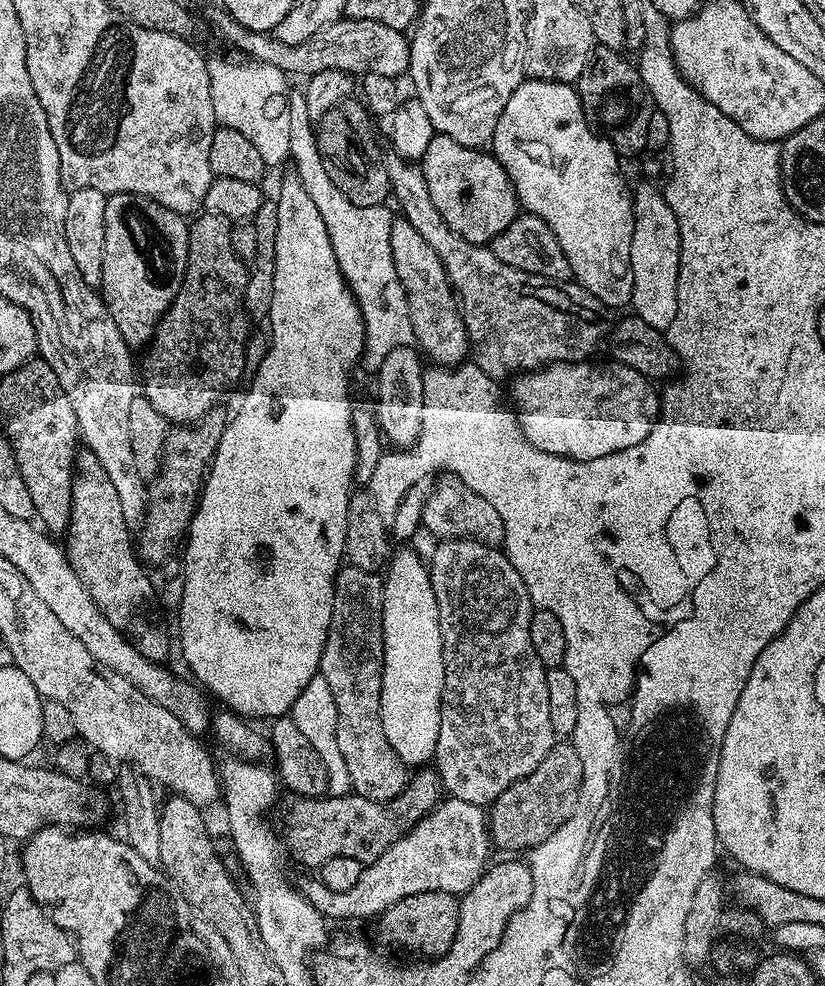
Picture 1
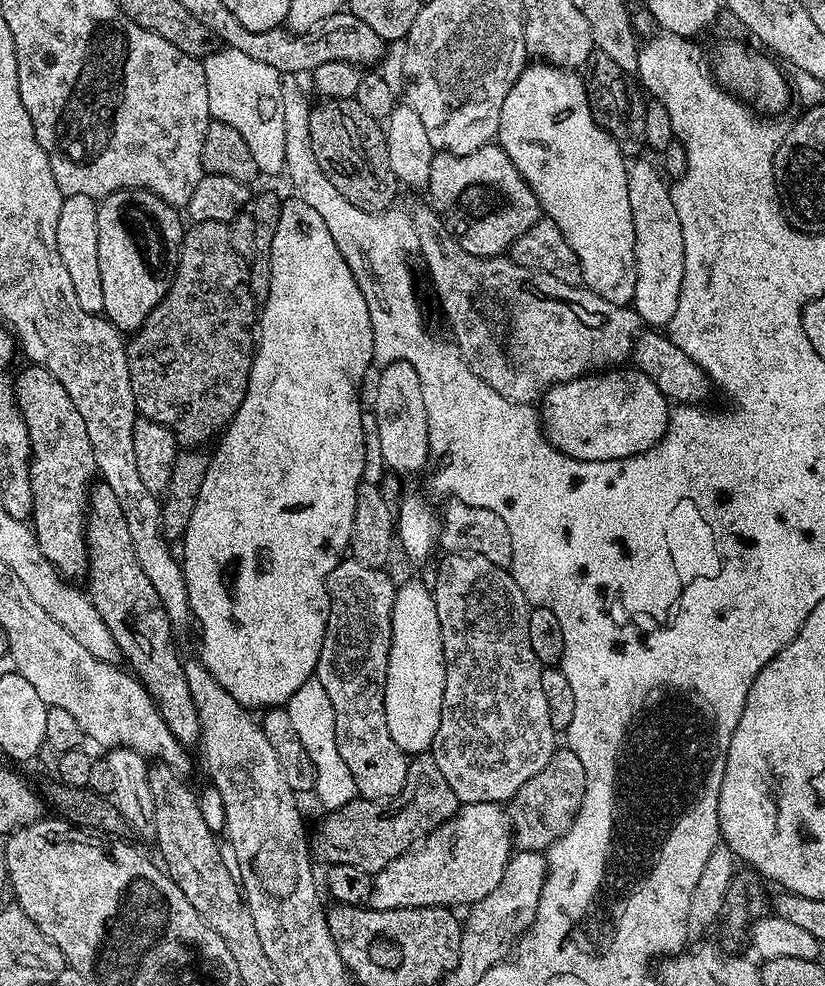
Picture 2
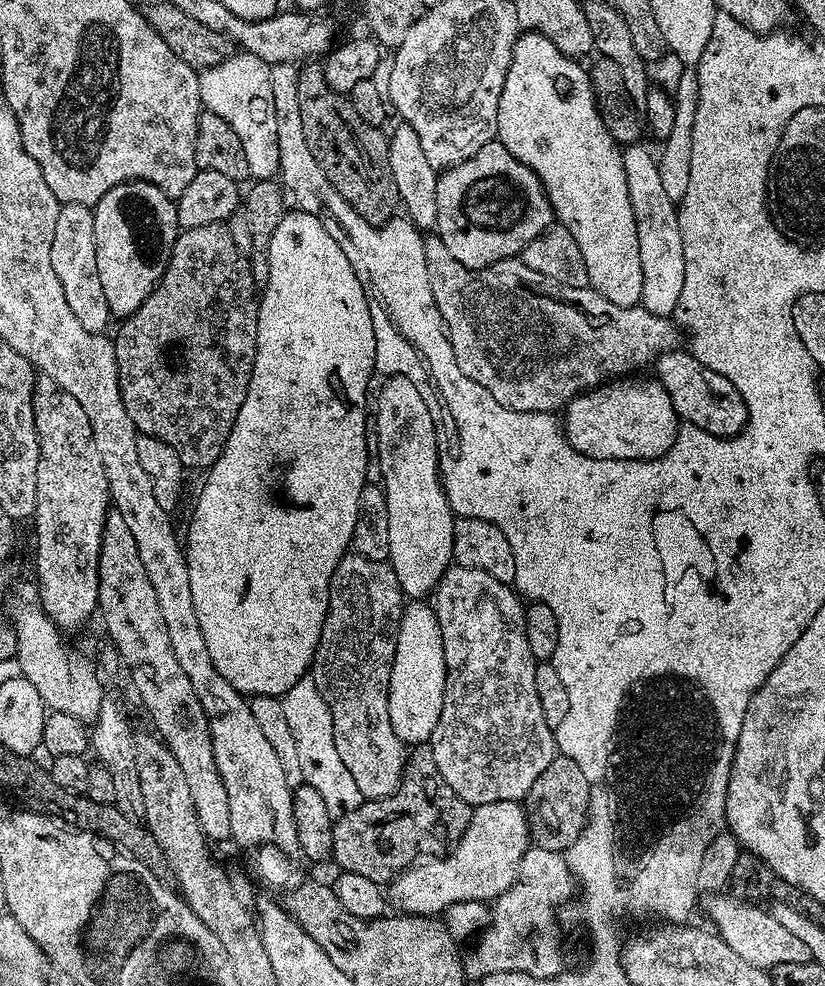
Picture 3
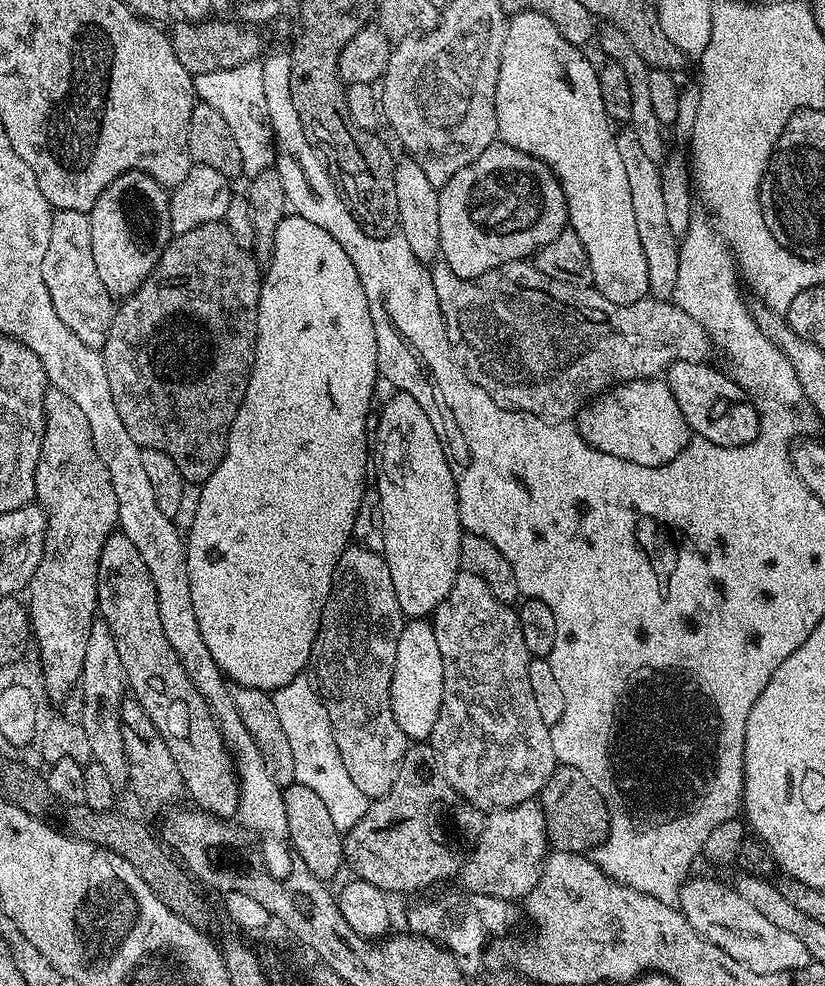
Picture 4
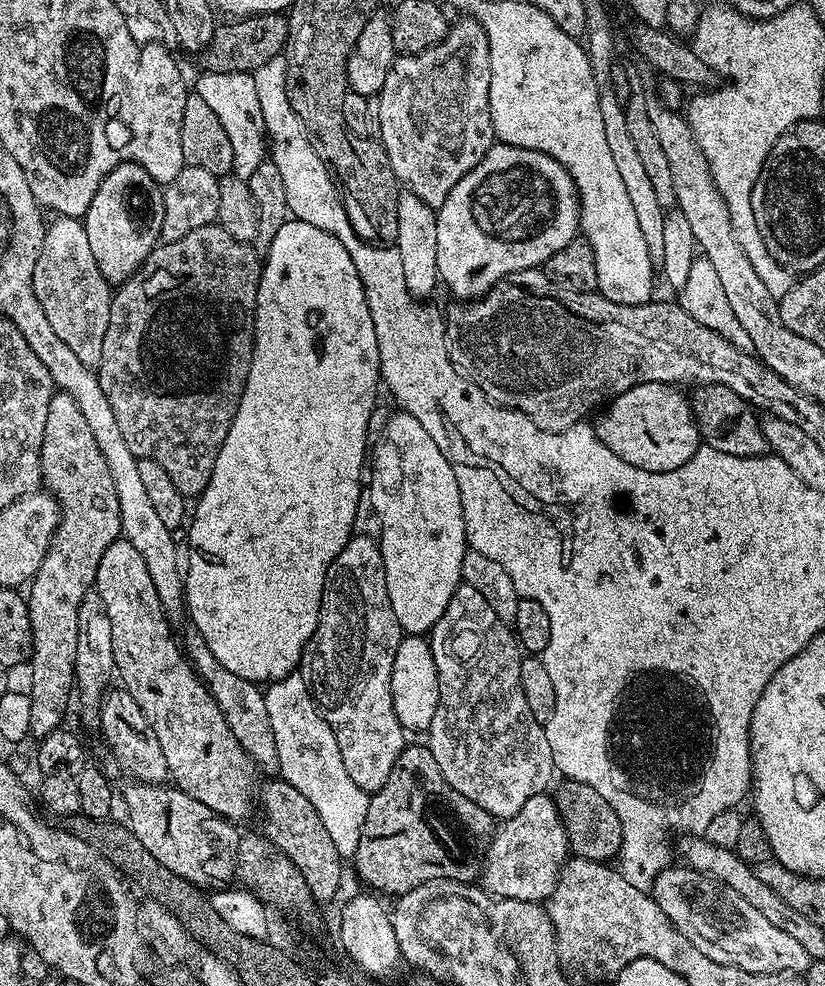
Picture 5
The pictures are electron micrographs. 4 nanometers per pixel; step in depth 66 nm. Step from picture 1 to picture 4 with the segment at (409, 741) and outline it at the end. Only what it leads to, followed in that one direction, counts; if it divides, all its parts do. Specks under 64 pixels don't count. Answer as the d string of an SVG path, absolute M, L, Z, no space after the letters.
M409 619L402 630L402 638L398 638L390 702L394 722L402 726L409 741L424 742L431 737L442 706L442 654L438 651L438 638L434 638L434 630L427 619Z

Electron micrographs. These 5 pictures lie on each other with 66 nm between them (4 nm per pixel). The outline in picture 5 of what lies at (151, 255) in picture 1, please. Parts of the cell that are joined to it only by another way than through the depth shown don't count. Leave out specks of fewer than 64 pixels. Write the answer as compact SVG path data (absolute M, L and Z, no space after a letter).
M119 164L102 178L98 194L90 198L90 206L83 216L86 238L98 270L109 285L119 286L130 279L146 262L152 249L161 243L162 206L164 190L142 166Z

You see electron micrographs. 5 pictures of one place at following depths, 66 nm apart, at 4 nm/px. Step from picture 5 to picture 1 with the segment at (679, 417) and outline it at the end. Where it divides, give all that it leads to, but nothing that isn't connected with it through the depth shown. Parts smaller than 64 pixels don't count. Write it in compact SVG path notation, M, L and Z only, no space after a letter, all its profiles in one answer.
M592 363L547 364L543 368L517 375L511 381L511 384L513 383L511 403L518 413L520 429L524 431L524 437L529 442L538 446L538 450L546 450L546 454L565 456L571 460L606 458L606 454L638 446L638 442L642 442L642 438L650 434L650 430L660 419L662 396L653 381L625 364Z

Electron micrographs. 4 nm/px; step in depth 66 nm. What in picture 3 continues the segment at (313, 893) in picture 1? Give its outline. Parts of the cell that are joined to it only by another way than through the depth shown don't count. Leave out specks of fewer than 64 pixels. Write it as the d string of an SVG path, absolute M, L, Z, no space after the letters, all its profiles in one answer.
M507 800L477 804L472 809L466 830L447 854L429 859L432 860L429 864L409 866L391 881L391 907L393 904L396 907L393 909L410 916L435 917L458 902L494 902L516 883L516 875L528 847L528 813L524 811L523 803Z

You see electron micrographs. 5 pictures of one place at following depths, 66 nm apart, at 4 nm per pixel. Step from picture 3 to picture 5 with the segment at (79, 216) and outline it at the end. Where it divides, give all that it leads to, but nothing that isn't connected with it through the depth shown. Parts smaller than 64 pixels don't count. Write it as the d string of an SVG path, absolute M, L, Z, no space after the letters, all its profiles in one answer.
M56 216L45 227L42 250L34 266L34 294L50 321L50 327L82 363L99 365L102 358L102 338L106 338L106 326L110 326L110 302L113 289L102 278L98 262L90 251L83 219L74 216Z

